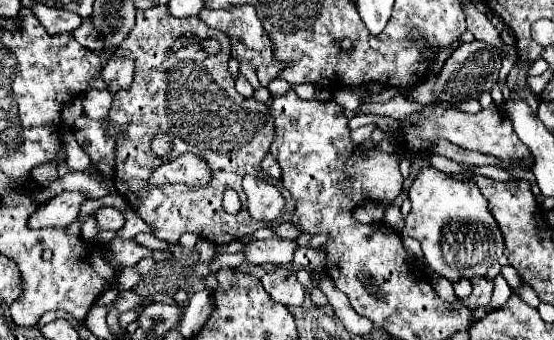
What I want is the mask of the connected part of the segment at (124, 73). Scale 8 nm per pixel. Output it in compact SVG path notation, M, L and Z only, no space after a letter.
M113 54L107 60L107 66L101 70L101 78L111 84L111 92L117 92L119 88L129 88L129 84L133 82L133 60Z

